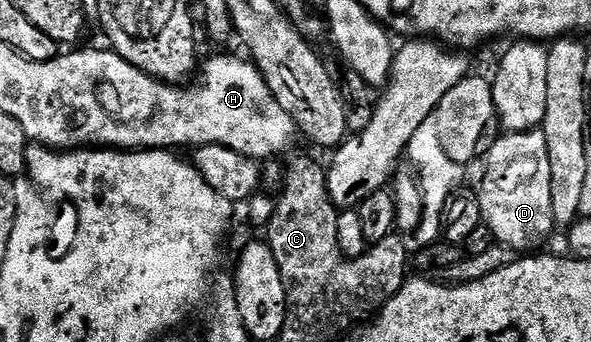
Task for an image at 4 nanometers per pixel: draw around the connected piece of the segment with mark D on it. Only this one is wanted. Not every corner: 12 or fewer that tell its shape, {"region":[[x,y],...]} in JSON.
{"region":[[541,129],[506,132],[477,191],[495,243],[534,252],[556,230]]}

